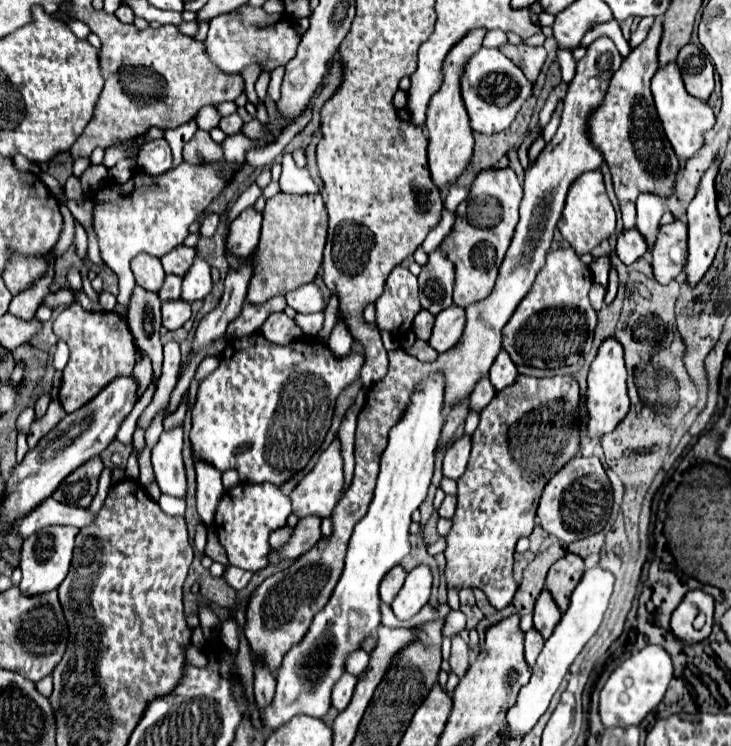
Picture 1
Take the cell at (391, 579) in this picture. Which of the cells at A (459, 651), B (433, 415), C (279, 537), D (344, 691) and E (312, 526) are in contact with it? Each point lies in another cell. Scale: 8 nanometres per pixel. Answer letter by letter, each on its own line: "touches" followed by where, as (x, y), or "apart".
A: apart
B: touches (381, 579)
C: apart
D: apart
E: apart

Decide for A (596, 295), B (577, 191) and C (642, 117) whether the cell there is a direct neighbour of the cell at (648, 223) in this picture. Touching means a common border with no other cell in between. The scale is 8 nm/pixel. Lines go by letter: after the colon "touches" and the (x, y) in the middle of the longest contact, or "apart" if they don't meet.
A: apart
B: apart
C: touches (650, 192)

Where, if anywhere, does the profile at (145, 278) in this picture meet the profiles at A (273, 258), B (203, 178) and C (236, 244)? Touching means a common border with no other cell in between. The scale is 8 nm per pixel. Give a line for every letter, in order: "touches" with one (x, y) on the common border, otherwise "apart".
A: apart
B: touches (134, 258)
C: apart

